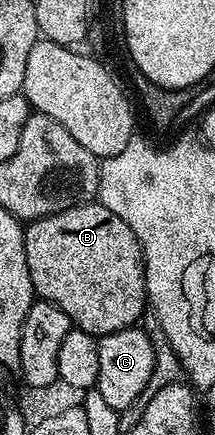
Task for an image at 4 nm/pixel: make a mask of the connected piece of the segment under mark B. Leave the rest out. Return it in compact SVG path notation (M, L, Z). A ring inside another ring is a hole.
M91 202L89 204L77 204L74 208L64 210L60 214L52 214L39 220L29 221L25 225L24 231L26 234L24 238L24 254L28 254L28 274L32 274L32 286L35 293L41 299L60 306L60 310L64 310L64 314L68 314L73 327L84 330L96 338L101 338L112 334L116 330L135 327L141 321L143 313L148 308L148 301L146 299L146 263L142 260L140 242L136 238L136 234L132 234L128 222L124 222L124 218L112 214L112 210L108 210L100 202Z

